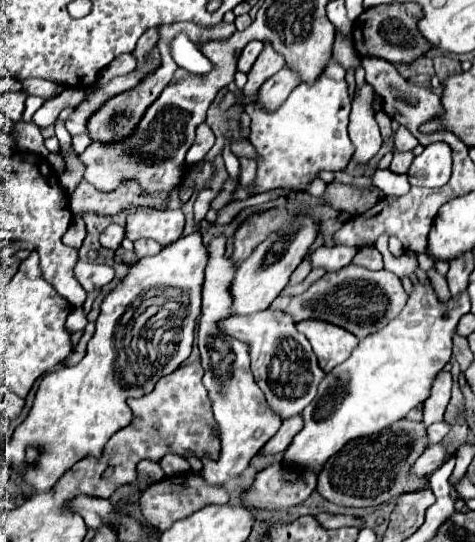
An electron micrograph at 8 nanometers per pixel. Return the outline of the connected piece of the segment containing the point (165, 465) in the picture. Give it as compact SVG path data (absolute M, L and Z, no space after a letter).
M167 454L159 462L159 464L167 477L180 475L191 470L191 467L187 460L182 459L180 456L176 454Z

